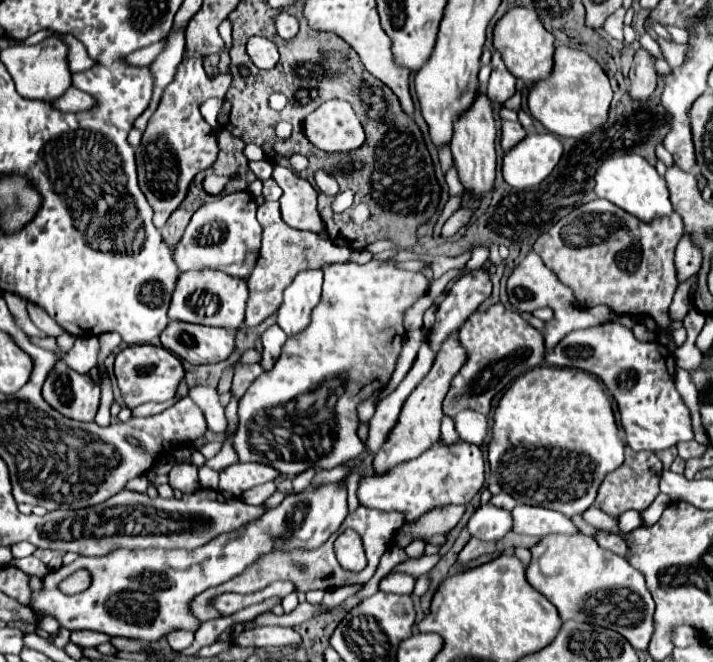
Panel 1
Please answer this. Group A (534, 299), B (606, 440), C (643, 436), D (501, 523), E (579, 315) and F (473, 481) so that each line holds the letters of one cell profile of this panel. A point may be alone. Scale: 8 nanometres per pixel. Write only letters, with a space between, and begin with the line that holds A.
A E
B
C
D
F

